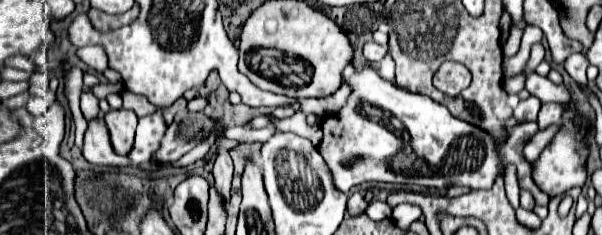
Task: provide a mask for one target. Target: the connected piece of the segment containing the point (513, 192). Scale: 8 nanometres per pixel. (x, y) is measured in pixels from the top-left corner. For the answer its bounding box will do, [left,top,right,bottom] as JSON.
[505,166,520,210]

